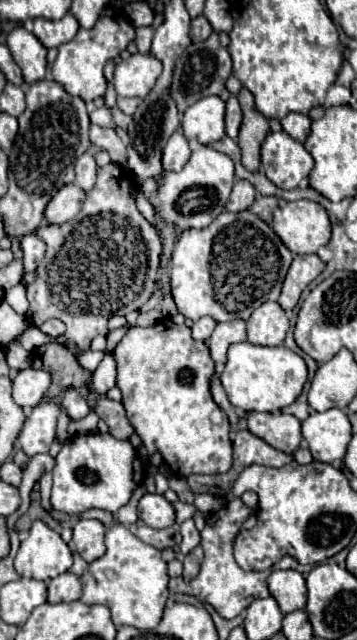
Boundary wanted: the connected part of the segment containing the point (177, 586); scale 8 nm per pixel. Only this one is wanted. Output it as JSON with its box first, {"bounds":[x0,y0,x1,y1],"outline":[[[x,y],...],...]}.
{"bounds":[170,498,272,618],"outline":[[[230,498],[226,508],[222,508],[216,514],[210,514],[206,518],[206,526],[202,530],[202,548],[204,548],[204,562],[200,568],[200,574],[192,582],[184,582],[182,578],[172,578],[170,580],[170,590],[182,592],[182,594],[192,594],[202,602],[208,602],[210,606],[216,608],[216,612],[222,618],[236,618],[242,610],[250,606],[252,600],[256,598],[268,598],[268,586],[266,578],[270,576],[272,570],[264,572],[244,572],[236,560],[234,560],[234,538],[240,532],[244,520],[252,514],[252,510],[240,500],[240,498]]]}

